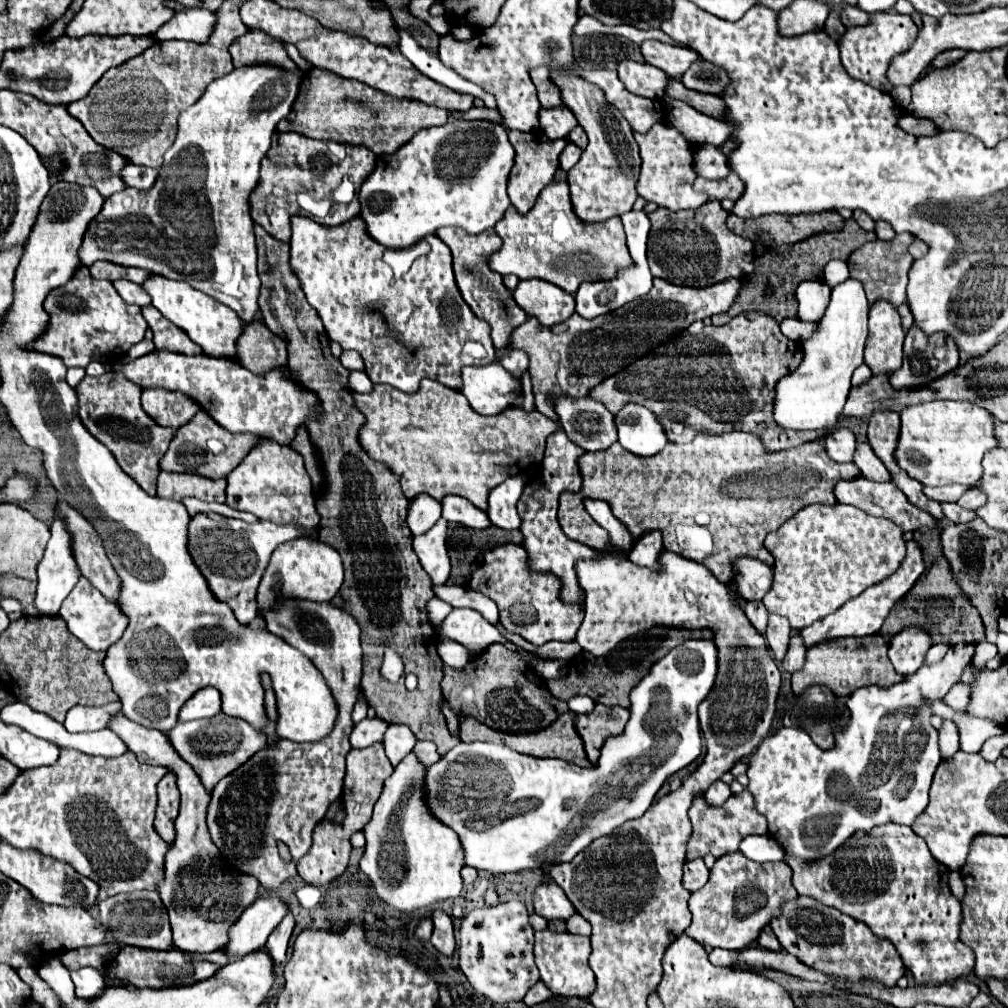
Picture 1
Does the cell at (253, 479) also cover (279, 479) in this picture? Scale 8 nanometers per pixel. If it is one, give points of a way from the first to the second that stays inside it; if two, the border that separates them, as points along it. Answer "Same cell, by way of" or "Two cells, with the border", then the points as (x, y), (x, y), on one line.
Same cell, by way of (266, 476)

